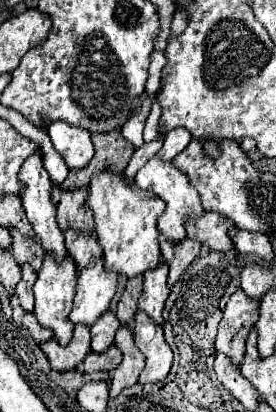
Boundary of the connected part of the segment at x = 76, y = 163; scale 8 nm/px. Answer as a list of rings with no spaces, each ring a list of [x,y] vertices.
[[[54,122],[54,126],[48,128],[48,134],[56,152],[64,158],[70,170],[82,170],[92,160],[94,146],[86,130],[66,126],[66,122]]]

